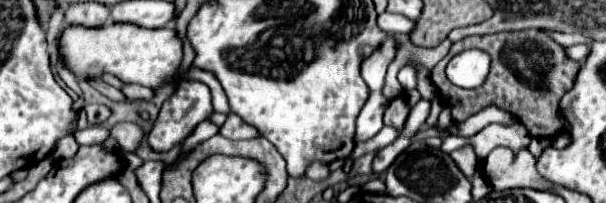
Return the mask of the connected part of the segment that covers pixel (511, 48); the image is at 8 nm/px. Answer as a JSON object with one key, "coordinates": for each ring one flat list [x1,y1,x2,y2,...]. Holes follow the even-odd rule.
{"coordinates":[[525,29,513,33,495,33,495,35,475,35,465,37,459,43,459,49,451,49,451,53,439,61,433,69,433,83,439,95,449,103,451,117,457,123,463,123,471,115,481,109,495,105,521,121,529,135,535,139,553,139,565,127,565,121,559,115,561,97,573,87,573,79,577,79,577,71,581,69,579,61,567,57,565,47,553,41,543,29],[463,49,483,49,491,55,491,71,485,83,477,89,459,89,445,77,445,65,455,53]]}

